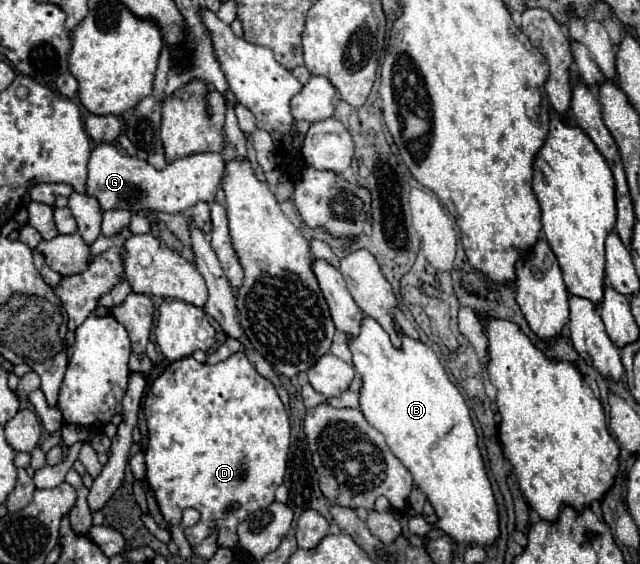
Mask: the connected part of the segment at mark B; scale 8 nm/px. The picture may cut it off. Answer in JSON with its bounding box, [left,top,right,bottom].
[347,316,499,546]

